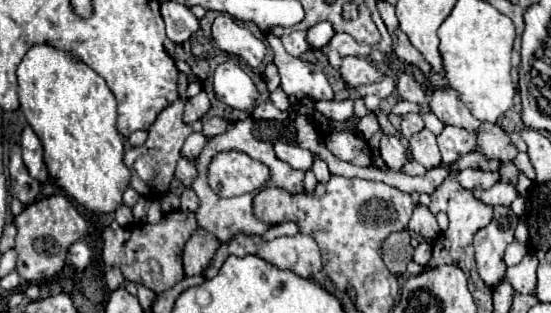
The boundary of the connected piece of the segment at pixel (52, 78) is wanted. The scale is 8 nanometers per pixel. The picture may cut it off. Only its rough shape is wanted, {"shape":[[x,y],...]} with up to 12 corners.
{"shape":[[34,44],[20,108],[50,176],[114,212],[128,188],[116,98],[84,62]]}

